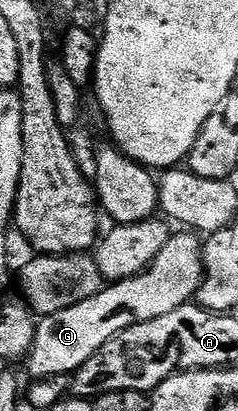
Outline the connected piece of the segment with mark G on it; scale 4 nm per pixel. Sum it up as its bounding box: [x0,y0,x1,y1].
[25,231,204,380]

